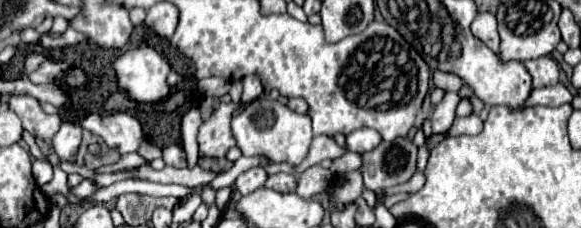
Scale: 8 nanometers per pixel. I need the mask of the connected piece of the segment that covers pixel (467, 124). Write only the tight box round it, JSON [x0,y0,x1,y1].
[447,113,483,135]

